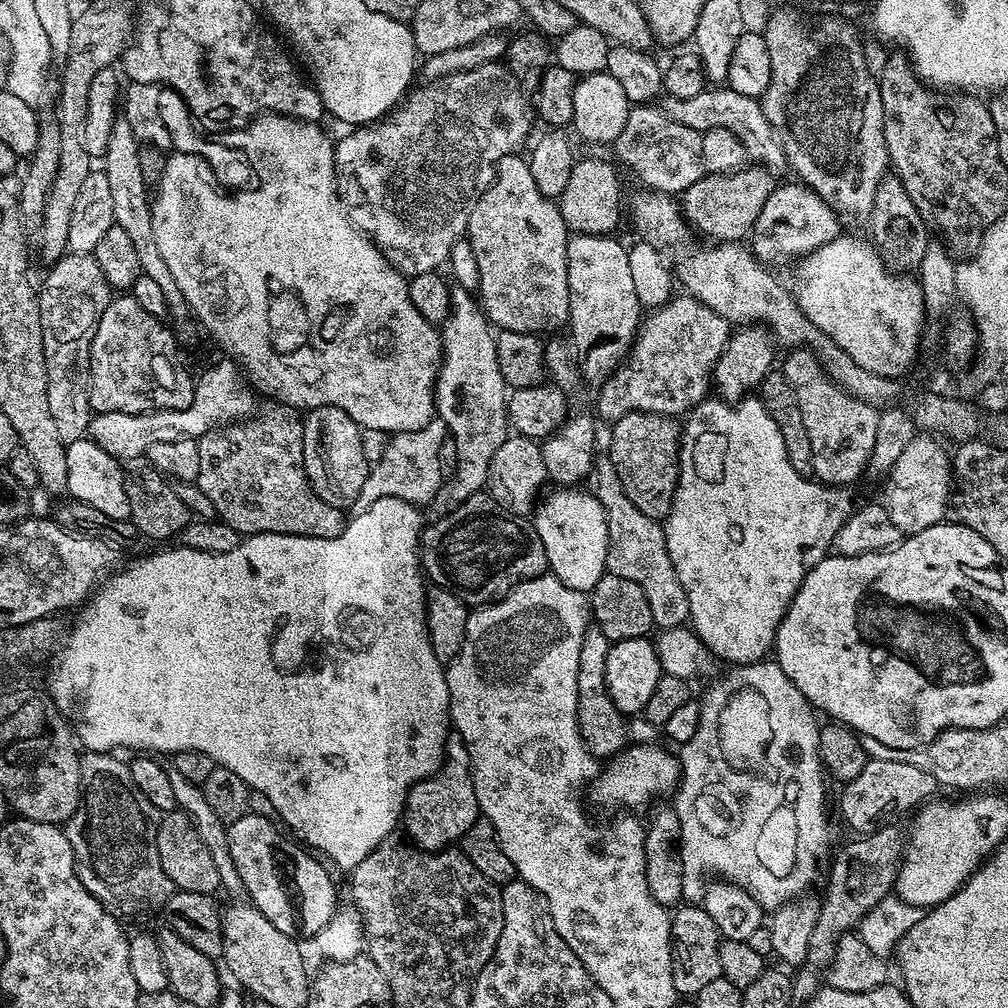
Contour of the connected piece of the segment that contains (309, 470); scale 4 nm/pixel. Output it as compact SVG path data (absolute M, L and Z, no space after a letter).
M338 406L313 408L303 417L303 422L302 458L308 484L314 490L314 494L318 494L318 498L322 498L322 502L330 502L330 506L341 510L351 509L362 490L362 482L366 482L370 467L370 459L368 460L367 454L364 453L364 440L360 437L362 435L360 425L355 424L350 418L350 414L346 414L346 410L342 410Z

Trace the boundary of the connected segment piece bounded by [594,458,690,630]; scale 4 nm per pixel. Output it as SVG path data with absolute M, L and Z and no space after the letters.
M597 459L594 464L594 494L602 502L602 510L606 514L608 527L608 567L607 571L614 575L630 578L642 586L646 599L650 604L653 625L657 629L679 628L689 623L688 599L686 590L678 578L676 568L670 562L670 554L666 550L666 538L661 521L648 518L634 506L634 502L626 496L622 486L622 478L618 478L618 470L611 459Z

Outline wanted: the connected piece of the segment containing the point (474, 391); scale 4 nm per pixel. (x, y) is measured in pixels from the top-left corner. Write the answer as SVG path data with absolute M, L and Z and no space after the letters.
M451 287L451 314L441 329L441 361L436 377L436 411L439 419L448 428L450 442L455 446L456 469L448 481L441 485L435 505L447 510L481 493L487 485L489 466L496 450L508 437L510 425L507 421L506 399L508 387L498 367L495 333L483 307L464 287Z

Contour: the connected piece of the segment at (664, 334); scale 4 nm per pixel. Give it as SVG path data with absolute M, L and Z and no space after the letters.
M687 294L673 295L668 303L643 317L632 351L599 385L596 408L601 418L614 422L631 412L657 412L680 418L691 412L709 399L716 363L729 335L728 320L714 314L710 306Z

